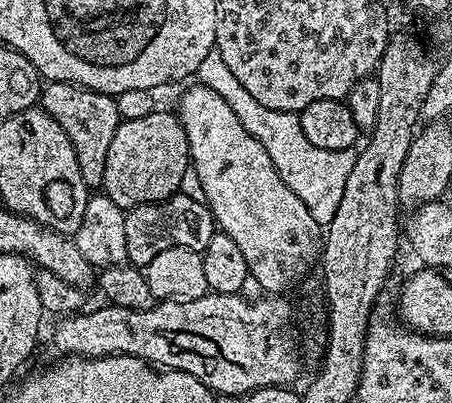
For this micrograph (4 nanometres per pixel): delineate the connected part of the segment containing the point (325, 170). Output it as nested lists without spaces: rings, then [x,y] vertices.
[[[217,48],[208,52],[200,64],[196,75],[197,81],[201,85],[212,88],[216,96],[224,96],[228,100],[228,108],[236,112],[236,120],[260,140],[264,146],[264,152],[268,152],[268,157],[272,159],[272,164],[276,164],[276,172],[280,172],[280,180],[288,188],[300,196],[304,208],[312,212],[312,220],[320,228],[329,226],[332,216],[336,216],[336,208],[340,204],[340,196],[344,196],[344,183],[352,173],[352,164],[356,164],[356,153],[353,149],[348,150],[329,150],[328,148],[316,148],[316,144],[308,141],[308,136],[304,136],[304,128],[300,128],[298,114],[289,110],[273,110],[264,108],[260,100],[254,99],[248,88],[232,76],[228,69],[228,64],[220,56]]]

